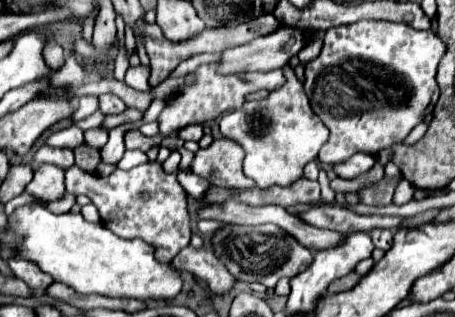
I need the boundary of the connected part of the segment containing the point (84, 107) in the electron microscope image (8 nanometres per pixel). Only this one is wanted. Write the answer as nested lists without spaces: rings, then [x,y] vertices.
[[[82,96],[78,110],[74,114],[74,120],[84,120],[86,116],[90,116],[96,110],[98,110],[98,96]]]

